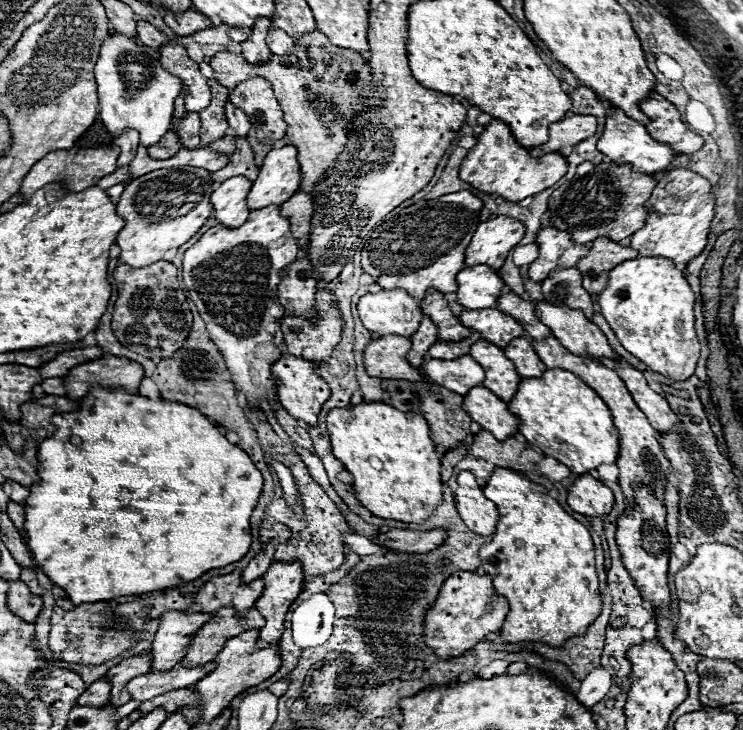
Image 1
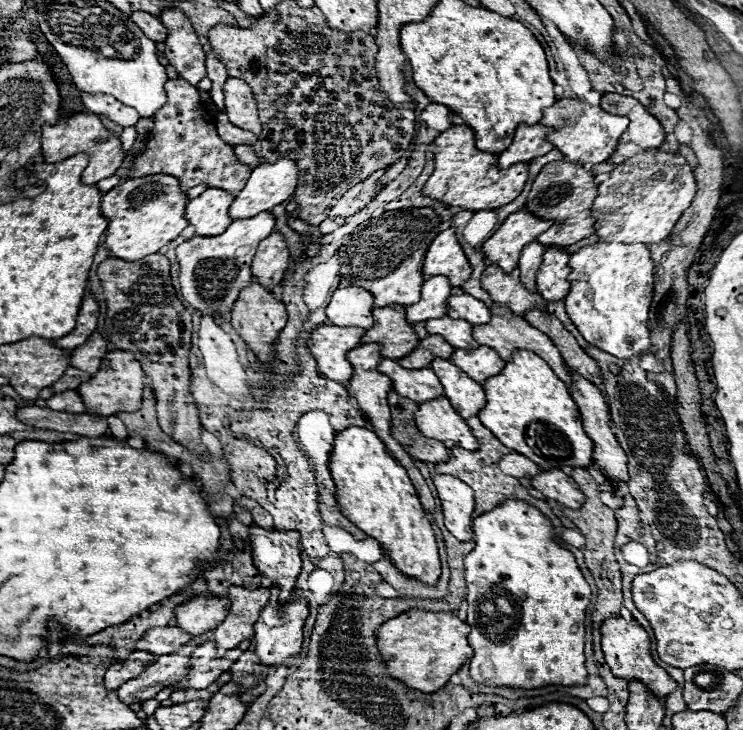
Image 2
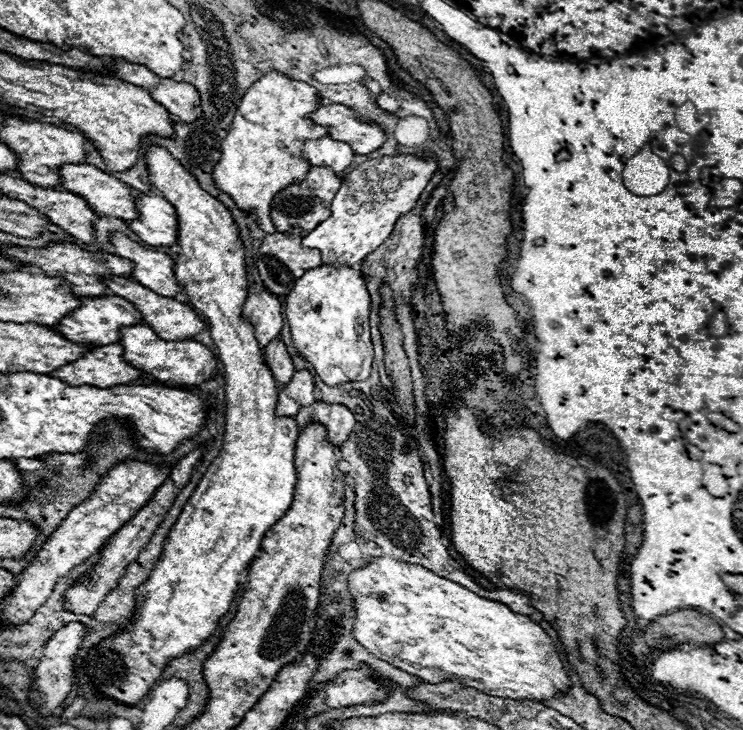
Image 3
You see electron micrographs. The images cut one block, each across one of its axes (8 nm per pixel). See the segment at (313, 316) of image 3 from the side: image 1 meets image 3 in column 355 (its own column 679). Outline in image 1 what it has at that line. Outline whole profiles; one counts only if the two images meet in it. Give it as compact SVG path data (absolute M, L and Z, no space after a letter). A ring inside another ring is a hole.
M640 256L618 264L610 272L608 288L594 298L598 312L608 320L624 348L648 368L672 380L688 380L694 374L702 348L694 326L696 294L684 272L668 258Z

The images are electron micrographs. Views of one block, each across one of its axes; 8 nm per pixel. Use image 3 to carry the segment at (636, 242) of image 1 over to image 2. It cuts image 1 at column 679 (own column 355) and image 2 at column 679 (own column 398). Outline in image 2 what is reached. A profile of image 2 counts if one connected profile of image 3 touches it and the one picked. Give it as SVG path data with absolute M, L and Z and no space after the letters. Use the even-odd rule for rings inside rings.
M660 148L644 150L644 152L628 158L626 162L618 164L610 172L610 178L598 186L598 194L592 204L592 216L596 220L594 222L596 236L600 236L600 240L604 240L604 242L624 242L624 244L662 242L670 234L670 230L674 228L674 224L678 222L682 212L690 206L694 194L696 194L696 180L694 180L692 168L688 166L686 158L664 152Z

